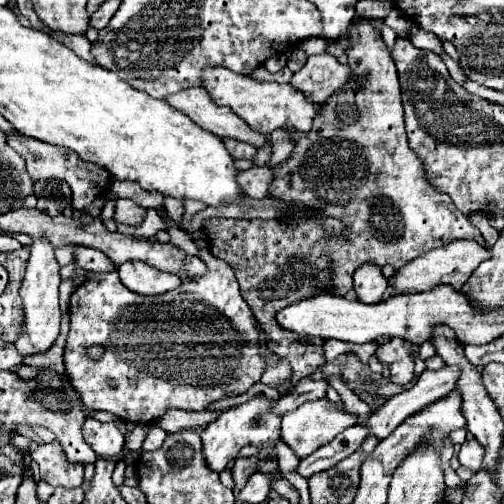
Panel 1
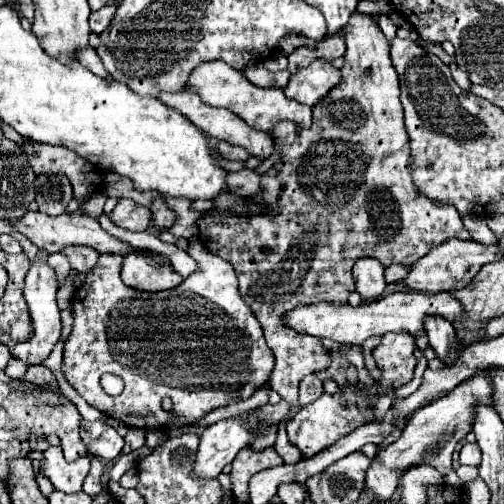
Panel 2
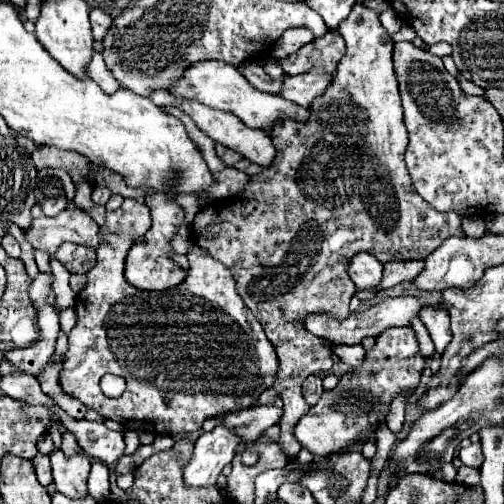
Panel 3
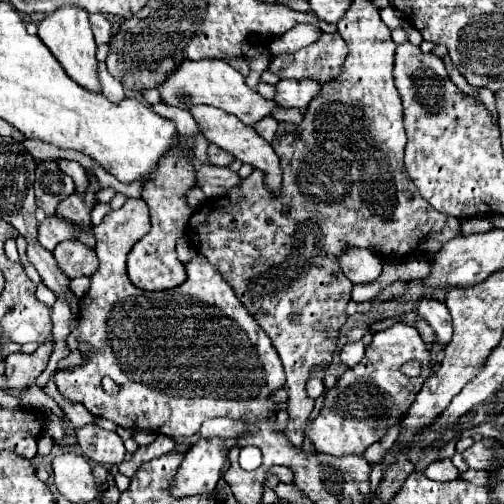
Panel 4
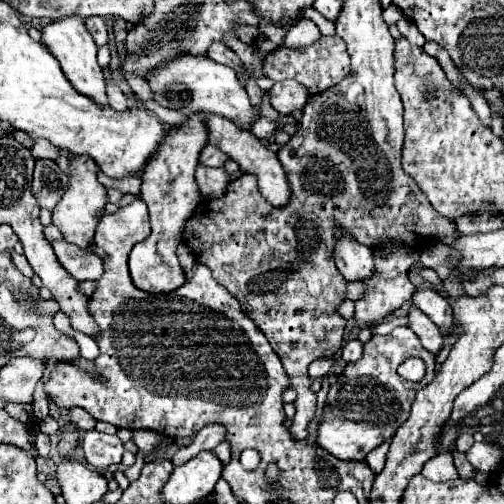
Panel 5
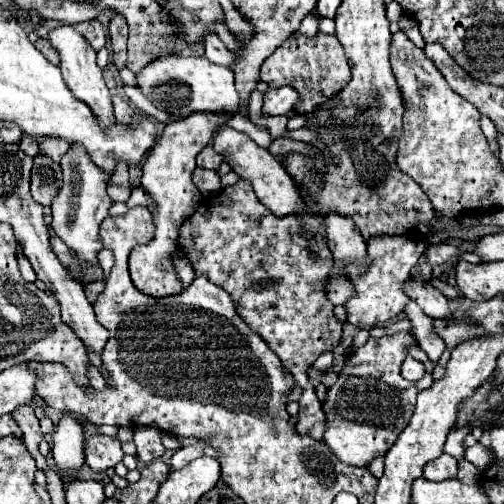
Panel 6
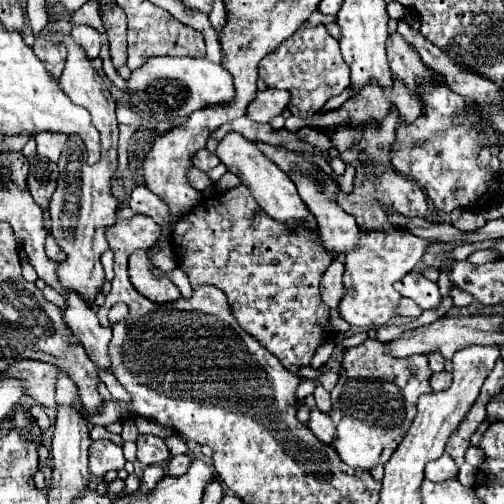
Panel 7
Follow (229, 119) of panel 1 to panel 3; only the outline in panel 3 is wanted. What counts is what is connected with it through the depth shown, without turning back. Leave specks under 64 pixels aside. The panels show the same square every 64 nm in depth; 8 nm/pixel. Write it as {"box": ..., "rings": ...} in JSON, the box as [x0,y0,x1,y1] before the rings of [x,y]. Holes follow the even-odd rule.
{"box":[150,90,274,166],"rings":[[[156,90],[150,100],[154,100],[154,104],[158,106],[174,106],[174,108],[180,108],[182,112],[186,112],[194,122],[196,126],[206,132],[214,142],[220,142],[228,148],[236,148],[236,152],[240,152],[244,158],[252,160],[254,164],[260,164],[260,166],[270,166],[272,160],[274,160],[274,146],[272,146],[272,140],[270,136],[264,132],[264,130],[252,130],[248,128],[238,116],[230,114],[230,112],[224,112],[224,110],[214,110],[214,108],[208,108],[196,100],[188,100],[188,98],[176,98],[172,96],[168,90]]]}

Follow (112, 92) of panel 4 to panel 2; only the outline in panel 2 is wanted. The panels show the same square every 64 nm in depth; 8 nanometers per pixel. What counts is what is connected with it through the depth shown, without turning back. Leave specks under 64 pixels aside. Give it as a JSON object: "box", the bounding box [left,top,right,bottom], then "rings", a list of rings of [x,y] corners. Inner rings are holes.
{"box":[76,46,110,76],"rings":[[[86,46],[86,48],[80,48],[80,50],[76,50],[76,58],[78,58],[78,62],[80,62],[80,64],[84,64],[88,70],[92,70],[92,72],[98,72],[100,76],[110,76],[110,74],[104,70],[104,66],[102,66],[100,58],[96,56],[96,50],[94,50],[94,48]]]}

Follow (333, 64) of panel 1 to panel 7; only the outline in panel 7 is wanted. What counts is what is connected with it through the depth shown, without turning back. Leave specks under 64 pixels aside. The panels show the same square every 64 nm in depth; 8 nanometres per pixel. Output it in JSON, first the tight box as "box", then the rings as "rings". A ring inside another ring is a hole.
{"box":[246,90,290,122],"rings":[[[264,90],[258,92],[252,104],[248,106],[246,116],[254,122],[270,122],[274,116],[280,116],[290,104],[290,92],[288,90]]]}

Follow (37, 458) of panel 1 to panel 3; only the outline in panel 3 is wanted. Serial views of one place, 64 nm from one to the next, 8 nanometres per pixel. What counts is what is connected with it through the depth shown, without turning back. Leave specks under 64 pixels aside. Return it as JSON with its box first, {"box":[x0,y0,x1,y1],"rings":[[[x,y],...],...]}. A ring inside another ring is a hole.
{"box":[50,448,88,498],"rings":[[[54,448],[50,452],[50,464],[52,464],[52,476],[54,486],[58,492],[62,492],[68,498],[80,498],[86,496],[86,480],[88,480],[88,456],[76,454],[72,458],[66,458],[62,450]]]}

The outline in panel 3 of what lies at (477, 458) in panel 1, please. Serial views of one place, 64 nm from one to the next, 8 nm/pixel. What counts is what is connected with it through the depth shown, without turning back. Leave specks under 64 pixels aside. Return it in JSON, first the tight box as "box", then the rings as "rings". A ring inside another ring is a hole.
{"box":[458,442,484,468],"rings":[[[479,442],[472,443],[472,446],[468,446],[468,448],[462,448],[458,456],[460,456],[462,464],[472,466],[472,468],[480,468],[484,461],[484,456]]]}

